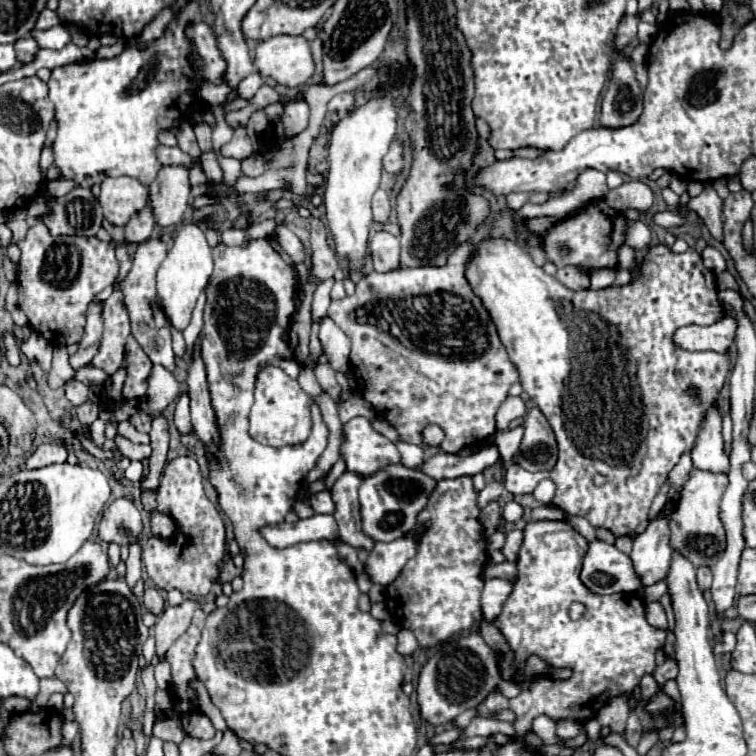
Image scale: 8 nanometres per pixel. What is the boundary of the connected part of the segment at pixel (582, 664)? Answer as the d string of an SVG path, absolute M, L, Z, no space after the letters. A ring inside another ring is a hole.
M540 520L540 522L528 522L524 526L524 544L518 556L518 580L514 584L512 594L508 596L502 614L494 620L494 624L502 630L508 644L512 646L516 654L516 674L514 680L524 686L524 692L512 700L504 698L500 692L490 694L480 706L478 716L490 716L494 710L510 708L516 712L516 734L524 736L532 720L540 714L548 714L552 720L570 718L576 722L594 718L596 712L606 704L610 696L632 692L632 688L640 682L640 678L646 672L654 672L654 656L656 650L664 646L666 632L652 628L644 618L644 600L638 594L616 594L616 596L596 596L586 590L586 586L578 580L582 558L588 552L588 542L564 520ZM574 602L582 602L586 606L586 612L582 620L570 620L570 606ZM530 654L542 656L552 666L568 666L572 668L572 676L564 682L554 682L548 678L534 678L526 680L522 674L522 666Z

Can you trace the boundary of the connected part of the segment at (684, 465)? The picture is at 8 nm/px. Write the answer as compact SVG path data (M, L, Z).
M684 452L684 454L680 456L680 462L678 462L678 464L670 470L670 474L668 474L668 480L670 480L670 484L672 484L672 490L670 490L670 494L668 494L668 500L670 500L670 498L676 498L678 490L682 488L682 484L684 484L686 478L688 478L690 470L692 470L692 458L690 458L690 452Z

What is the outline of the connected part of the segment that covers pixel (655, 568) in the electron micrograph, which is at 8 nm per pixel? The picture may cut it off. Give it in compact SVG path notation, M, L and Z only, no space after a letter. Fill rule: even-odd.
M660 512L648 528L634 538L630 560L644 586L652 586L668 576L668 566L672 562L672 548L668 546L668 512Z

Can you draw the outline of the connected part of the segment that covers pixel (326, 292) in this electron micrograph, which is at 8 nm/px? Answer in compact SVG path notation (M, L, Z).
M328 278L314 292L314 302L312 302L312 316L314 318L320 318L320 320L326 318L326 310L330 306L330 290L332 290L334 282L336 282L334 278Z

